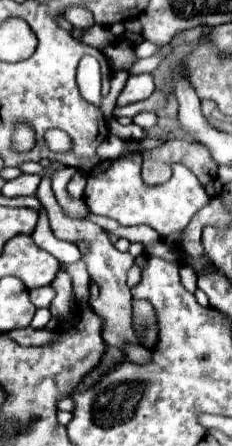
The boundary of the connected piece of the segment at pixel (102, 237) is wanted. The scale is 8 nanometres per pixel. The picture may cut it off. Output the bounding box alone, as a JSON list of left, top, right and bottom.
[36,177,140,349]

